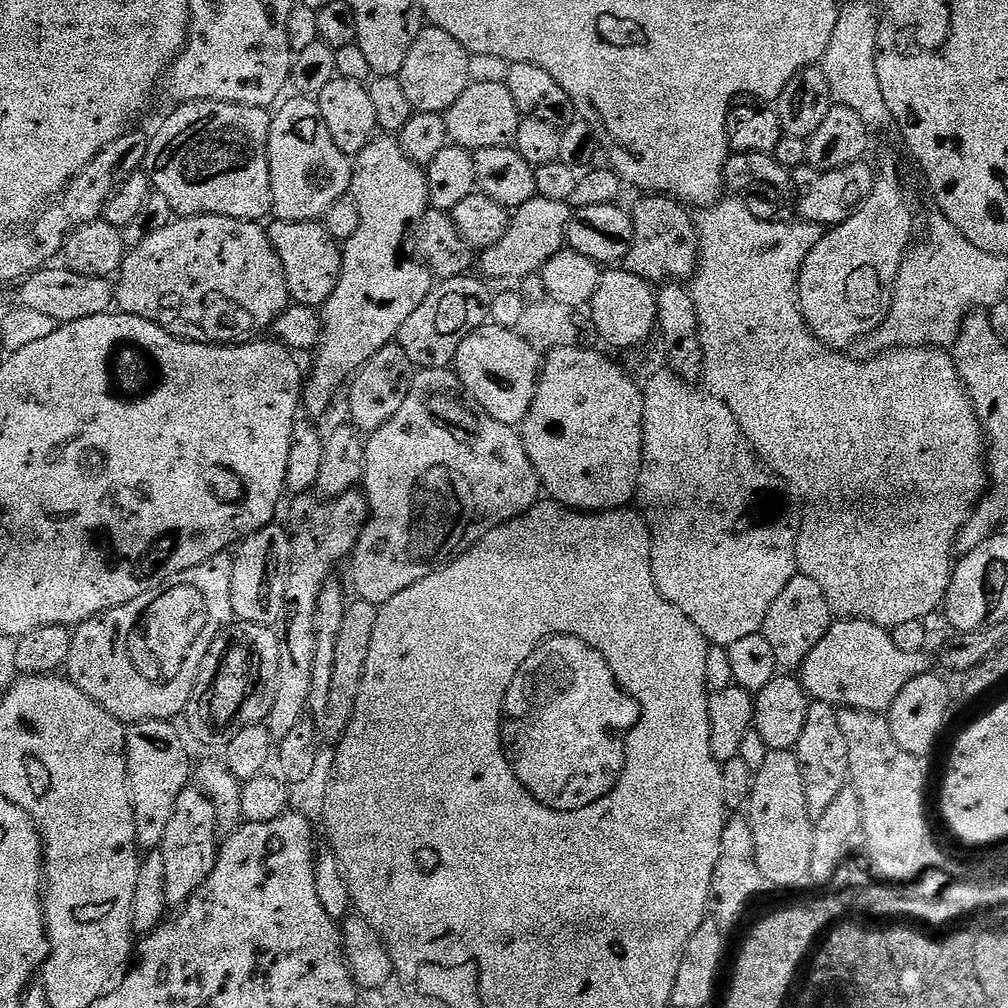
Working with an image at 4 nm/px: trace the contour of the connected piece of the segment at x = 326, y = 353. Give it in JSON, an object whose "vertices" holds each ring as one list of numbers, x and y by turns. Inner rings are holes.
{"vertices":[[376,138,371,144,366,146,366,150,362,150,360,155,355,157,354,167,352,170,352,187,350,189,351,199,355,200,358,210,360,211,360,225,358,226,358,234,354,234,354,238,350,238,343,245,342,259,340,261,340,277,336,283,334,294,322,306,322,337,320,339,319,348,315,349,316,369,312,372,312,377,307,377,306,383,302,388,302,408,306,413,312,416,320,416,332,404,332,399,336,396,336,391,340,387,343,389,349,383,351,377,355,376,370,358,374,358,374,354,378,354,378,350,382,350,386,345,393,343,399,337,402,326,406,322,406,318,410,318,410,314,414,314,414,310,418,310,418,306,422,306,422,302,428,297,429,292,434,287,434,277,428,270,428,265,416,260,404,260,404,243,408,240,408,231,411,230,412,224,419,225,423,221,424,216,430,210,428,203,428,173,421,165,415,164,404,152,404,147,392,138]]}

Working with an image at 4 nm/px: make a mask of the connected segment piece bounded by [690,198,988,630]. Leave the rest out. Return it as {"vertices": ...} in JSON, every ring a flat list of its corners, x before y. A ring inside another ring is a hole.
{"vertices":[[724,198,719,204,703,209,698,216,700,263,691,281,690,291,698,310,700,341,704,351,703,387,717,396,723,404,730,406,738,426,742,426,757,457,789,489,792,487,800,495,800,500,804,503,804,521,801,524,799,521,798,524,796,566,799,575,814,578,814,582,822,586,822,594,826,594,826,602,830,602,833,613,840,618,874,622,889,630,902,626,905,622,927,621,931,612,941,611,948,593,944,582,951,579,954,567,952,552,954,553,956,539,975,512,975,506,988,486,986,437,976,408,969,398,968,389,960,380,955,360,943,348,894,348,890,352,880,353,873,360,855,360,851,354,822,343,808,329,804,315,800,313,798,285,800,271,810,250,814,250,814,246,822,242,825,225,805,219,796,224,797,222,785,222,779,218,765,218,743,202,745,203,740,198]]}

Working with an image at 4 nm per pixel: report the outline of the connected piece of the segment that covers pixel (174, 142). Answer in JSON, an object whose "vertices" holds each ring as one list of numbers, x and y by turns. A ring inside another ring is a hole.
{"vertices":[[192,100,188,104,173,107,173,112,160,124,160,129,148,141,148,156,144,159,143,171,148,173,152,180,152,187,157,192,166,194,170,201,173,213,177,217,189,216,225,216,226,218,238,218,239,220,263,221,263,216,271,217,272,210,272,183,270,182,270,162,268,161,268,139,270,138,270,126,272,116,269,109,255,108,245,104,231,104,230,102,218,102,217,100]]}

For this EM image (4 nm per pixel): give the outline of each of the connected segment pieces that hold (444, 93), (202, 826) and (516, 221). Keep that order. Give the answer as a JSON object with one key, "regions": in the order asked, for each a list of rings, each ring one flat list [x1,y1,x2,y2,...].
{"regions":[[[425,26,418,34,414,46,410,46,410,54,406,54,406,62,402,62,398,79,416,112,447,113,448,108,454,106,458,98,462,98,472,83,470,53,453,36,446,34,446,30]],[[189,786,178,794,174,814,166,825,162,851,168,861,168,902,172,906,183,906,193,894,210,878,217,860,220,859,221,841,216,835,222,831,220,816,214,802,203,787]],[[535,196,530,202,515,209,511,213,510,223,502,242,498,246,483,249,478,260,478,268,485,272,483,275,492,280,516,280,522,282,527,276,535,276,554,254,565,247,568,238,568,223,573,209,562,201,551,201,542,196]]]}

